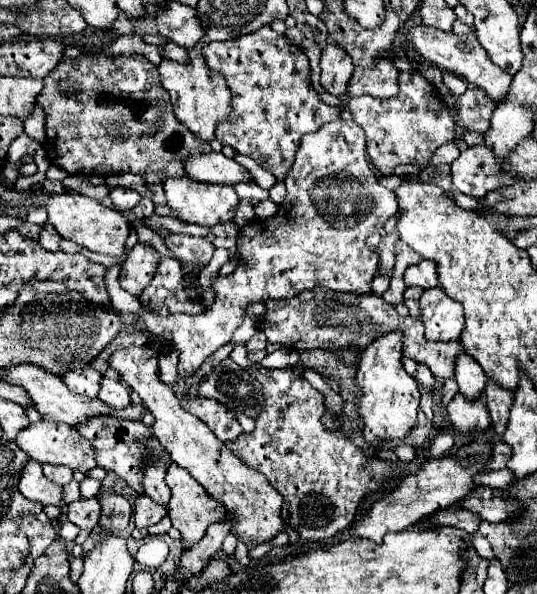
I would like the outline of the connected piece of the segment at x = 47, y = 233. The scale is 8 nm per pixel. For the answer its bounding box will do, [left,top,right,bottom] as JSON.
[39,224,63,252]

